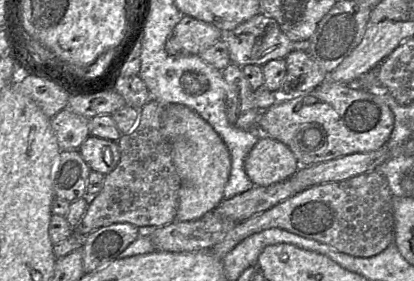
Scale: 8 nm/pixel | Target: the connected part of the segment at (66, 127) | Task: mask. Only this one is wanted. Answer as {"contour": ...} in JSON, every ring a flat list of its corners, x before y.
{"contour":[[64,109,51,119,51,127,61,150,79,150,90,136,88,118]]}

